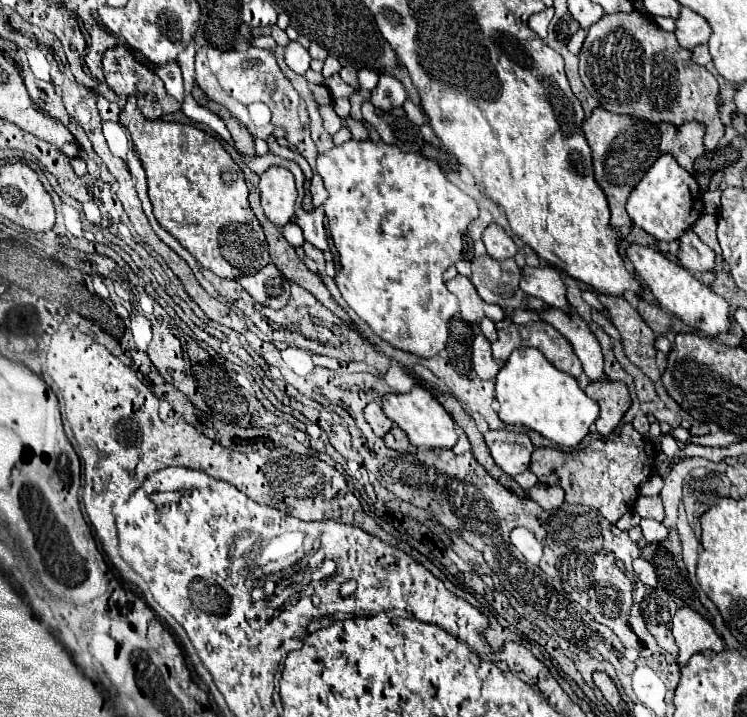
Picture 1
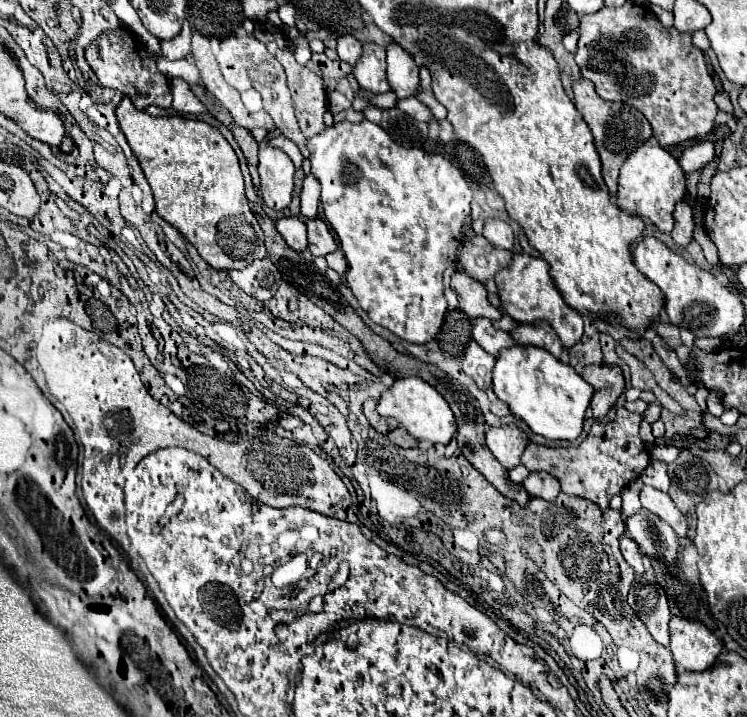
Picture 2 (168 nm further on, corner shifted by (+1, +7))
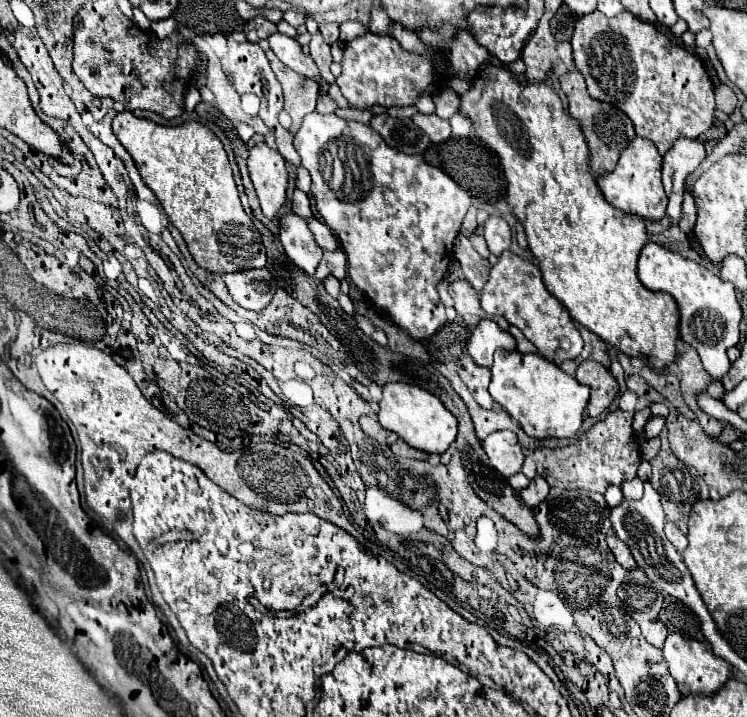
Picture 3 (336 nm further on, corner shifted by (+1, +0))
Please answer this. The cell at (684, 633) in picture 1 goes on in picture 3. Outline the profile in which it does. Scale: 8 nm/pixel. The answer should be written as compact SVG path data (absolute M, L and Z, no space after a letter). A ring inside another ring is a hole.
M672 633L666 637L662 653L668 663L668 671L676 679L682 695L712 695L712 691L724 685L726 679L730 677L730 663L714 655L712 647L708 647L706 641L696 641L696 639L688 639L684 635Z

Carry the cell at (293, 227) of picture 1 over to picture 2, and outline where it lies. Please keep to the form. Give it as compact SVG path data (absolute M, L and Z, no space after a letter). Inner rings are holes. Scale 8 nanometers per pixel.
M298 216L282 218L276 222L276 228L292 250L304 252L308 248L308 234L306 234L306 224L302 218Z

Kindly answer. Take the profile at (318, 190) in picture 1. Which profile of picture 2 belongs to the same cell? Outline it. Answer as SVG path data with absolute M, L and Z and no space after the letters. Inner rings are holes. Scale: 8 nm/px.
M310 174L304 178L304 188L302 188L300 198L302 198L300 200L300 214L306 216L308 220L316 220L318 218L318 204L320 204L320 184Z

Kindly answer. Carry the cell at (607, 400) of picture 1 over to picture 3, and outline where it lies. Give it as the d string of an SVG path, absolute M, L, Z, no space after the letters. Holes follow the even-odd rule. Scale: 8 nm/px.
M598 361L580 363L576 371L576 379L578 383L584 383L592 389L590 403L586 407L586 413L590 417L598 417L602 411L606 411L618 393L618 381Z

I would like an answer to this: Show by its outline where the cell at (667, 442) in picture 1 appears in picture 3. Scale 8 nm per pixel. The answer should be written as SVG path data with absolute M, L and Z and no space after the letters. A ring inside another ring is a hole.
M654 417L654 419L650 419L650 421L646 423L644 433L646 433L648 439L654 439L654 437L660 435L662 429L664 429L664 419L662 419L662 417Z

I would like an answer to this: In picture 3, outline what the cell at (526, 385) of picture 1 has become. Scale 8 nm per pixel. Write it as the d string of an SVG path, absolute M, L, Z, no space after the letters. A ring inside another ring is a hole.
M498 349L494 353L490 395L520 423L526 435L536 439L546 437L570 439L578 433L584 421L584 409L590 399L590 387L580 385L574 377L566 375L558 365L546 361L536 353L528 357L518 351L510 353Z

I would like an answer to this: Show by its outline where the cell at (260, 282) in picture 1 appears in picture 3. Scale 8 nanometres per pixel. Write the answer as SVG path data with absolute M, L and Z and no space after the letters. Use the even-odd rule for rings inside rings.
M250 269L238 273L226 273L224 283L232 295L232 299L250 311L260 311L272 299L272 291L276 289L274 279L268 269Z

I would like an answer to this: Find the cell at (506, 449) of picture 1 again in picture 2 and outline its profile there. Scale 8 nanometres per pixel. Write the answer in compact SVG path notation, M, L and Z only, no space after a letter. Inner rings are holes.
M500 426L500 428L490 428L486 432L486 446L506 470L520 464L520 456L526 444L528 436L518 426Z

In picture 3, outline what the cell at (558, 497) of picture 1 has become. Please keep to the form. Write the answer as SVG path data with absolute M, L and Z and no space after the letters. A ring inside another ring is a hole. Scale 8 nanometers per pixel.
M536 477L530 481L530 485L526 489L520 491L520 497L528 507L536 507L548 497L548 493L550 493L550 485L546 483L546 479Z

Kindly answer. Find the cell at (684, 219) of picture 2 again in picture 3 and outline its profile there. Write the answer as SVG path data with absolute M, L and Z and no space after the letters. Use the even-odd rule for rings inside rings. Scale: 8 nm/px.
M678 139L674 147L664 155L662 163L662 181L668 195L666 217L672 225L678 225L682 219L682 195L686 177L704 161L706 149L698 139Z

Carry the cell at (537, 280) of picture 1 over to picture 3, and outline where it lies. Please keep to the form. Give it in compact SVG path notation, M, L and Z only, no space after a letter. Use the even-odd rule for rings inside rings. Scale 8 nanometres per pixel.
M504 251L492 267L488 283L480 291L480 303L490 317L504 317L510 325L516 325L548 361L562 365L566 359L578 359L582 351L580 331L568 311L544 287L542 273L534 261L518 257L512 251Z

